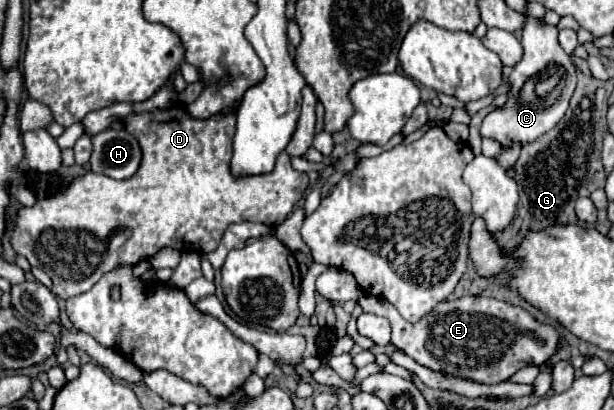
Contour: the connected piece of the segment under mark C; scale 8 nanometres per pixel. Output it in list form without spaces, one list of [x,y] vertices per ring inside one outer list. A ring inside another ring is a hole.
[[[527,18],[523,26],[521,46],[523,58],[507,78],[509,98],[505,106],[489,112],[481,124],[481,136],[491,136],[503,146],[525,146],[529,142],[535,142],[541,134],[553,130],[553,126],[557,126],[557,122],[561,122],[565,116],[577,84],[577,72],[571,56],[567,56],[557,42],[557,28],[539,24],[535,18]],[[529,82],[533,84],[533,90],[525,90]]]

